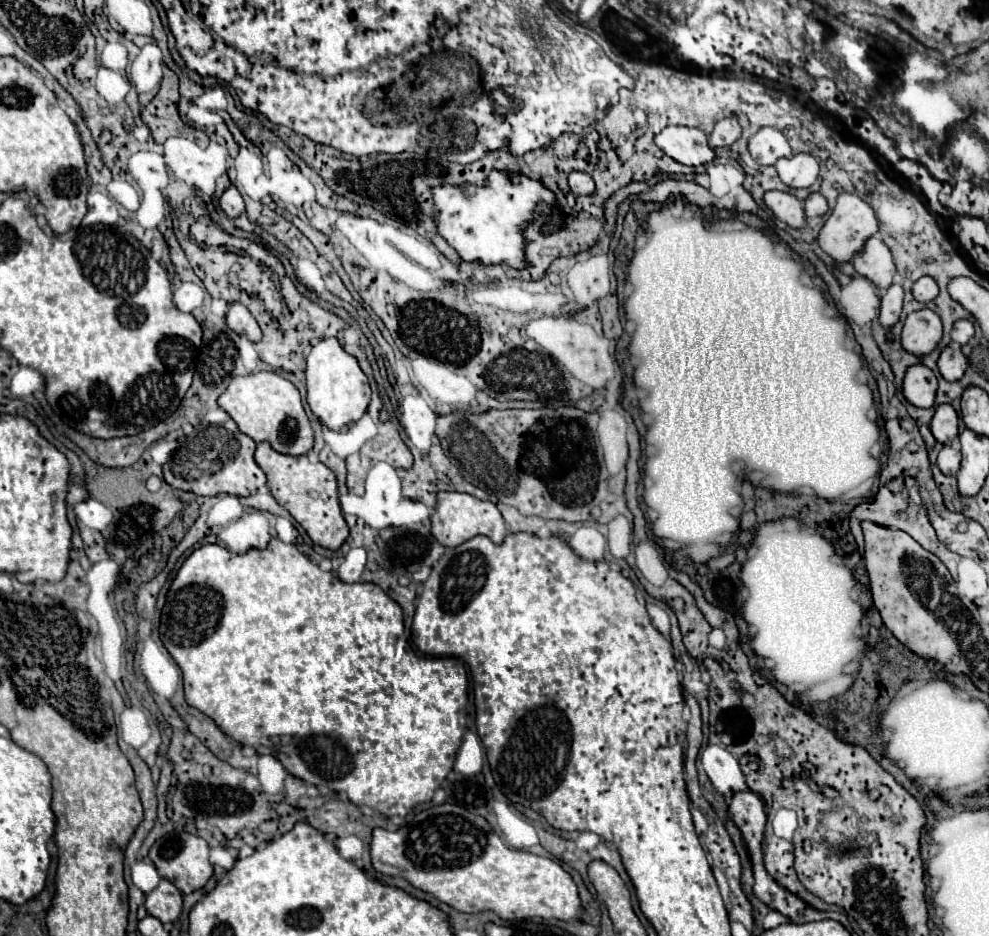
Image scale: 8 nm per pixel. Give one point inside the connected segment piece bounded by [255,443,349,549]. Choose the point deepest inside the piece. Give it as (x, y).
(307, 490)

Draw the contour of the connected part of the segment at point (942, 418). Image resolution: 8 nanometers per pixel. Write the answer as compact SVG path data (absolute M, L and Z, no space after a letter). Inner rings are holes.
M937 405L935 417L931 421L931 431L935 439L943 445L951 443L959 435L959 417L951 405Z

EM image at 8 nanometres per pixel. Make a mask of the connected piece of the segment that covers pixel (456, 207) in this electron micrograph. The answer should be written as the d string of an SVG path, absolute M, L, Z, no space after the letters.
M493 169L487 175L487 183L483 187L477 187L477 185L437 185L431 189L431 193L433 193L433 205L435 205L433 219L437 221L437 231L461 255L463 261L481 261L485 265L505 263L513 269L529 267L527 257L525 257L523 227L533 221L535 207L539 203L557 205L557 197L553 197L553 191L545 189L545 185L541 185L541 181L529 179L521 173L503 173L497 169Z

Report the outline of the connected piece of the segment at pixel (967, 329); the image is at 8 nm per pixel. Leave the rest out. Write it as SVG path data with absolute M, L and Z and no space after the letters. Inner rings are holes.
M957 321L951 331L951 339L955 345L965 345L973 337L973 323L971 321Z

